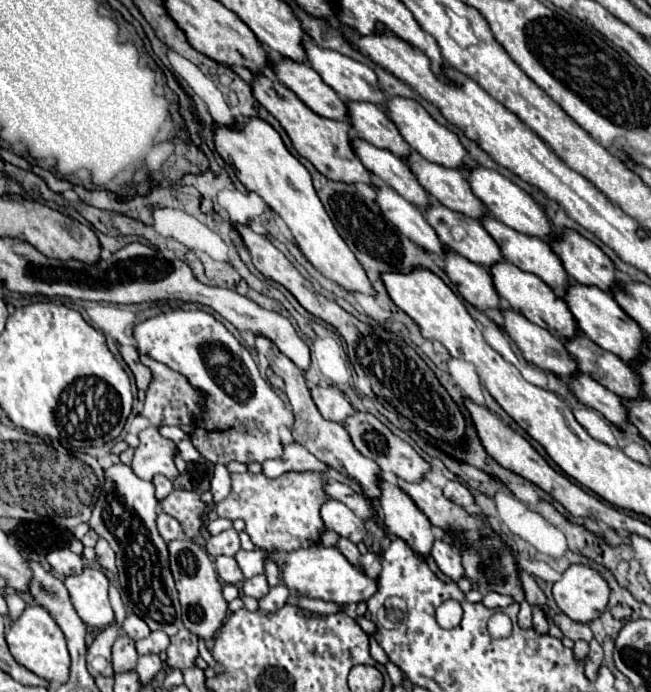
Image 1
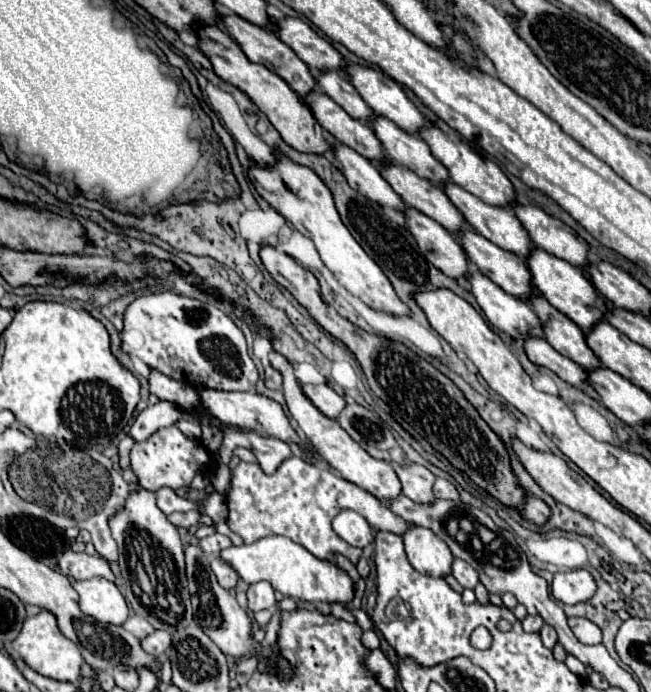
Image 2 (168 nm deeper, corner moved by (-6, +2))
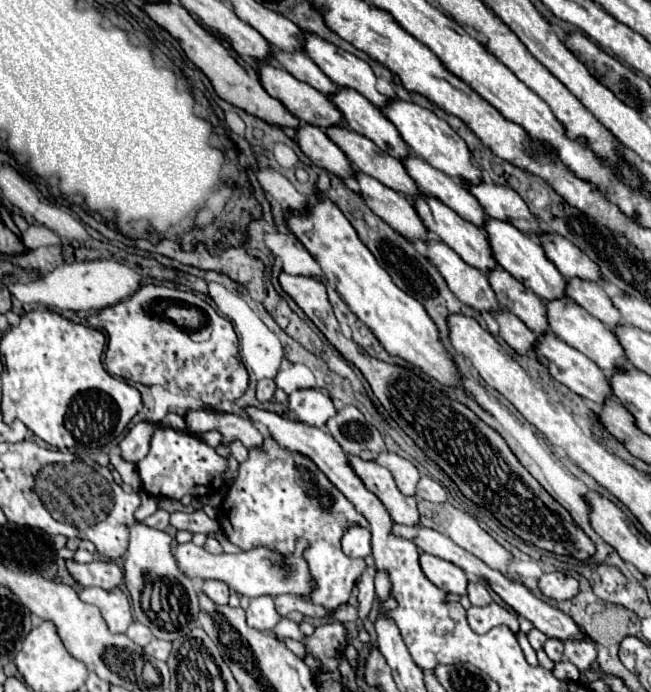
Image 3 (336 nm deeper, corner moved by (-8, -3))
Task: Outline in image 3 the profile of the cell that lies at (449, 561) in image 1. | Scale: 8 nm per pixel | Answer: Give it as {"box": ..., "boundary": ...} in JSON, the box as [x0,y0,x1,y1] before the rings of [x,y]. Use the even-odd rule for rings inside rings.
{"box":[466,579,492,605],"boundary":[[[470,579],[466,591],[468,591],[468,599],[472,601],[472,605],[488,605],[492,601],[486,585],[480,583],[478,579]]]}

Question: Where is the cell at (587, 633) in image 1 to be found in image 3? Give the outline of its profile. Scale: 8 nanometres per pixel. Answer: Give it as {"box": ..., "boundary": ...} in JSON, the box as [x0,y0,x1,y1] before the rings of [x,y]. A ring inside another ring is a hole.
{"box":[564,637,598,671],"boundary":[[[582,637],[582,639],[566,639],[564,641],[564,655],[580,669],[586,671],[590,667],[590,663],[596,661],[598,653],[596,653],[596,645],[592,643],[592,639]]]}

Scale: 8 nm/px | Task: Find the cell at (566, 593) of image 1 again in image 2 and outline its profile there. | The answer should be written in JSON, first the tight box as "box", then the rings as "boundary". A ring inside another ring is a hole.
{"box":[552,570,596,604],"boundary":[[[586,570],[556,572],[552,580],[552,596],[562,604],[578,604],[588,600],[596,590],[592,576]]]}

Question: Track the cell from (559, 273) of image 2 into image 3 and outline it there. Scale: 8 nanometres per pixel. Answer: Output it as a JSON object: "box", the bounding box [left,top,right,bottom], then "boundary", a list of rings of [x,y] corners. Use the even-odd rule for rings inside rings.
{"box":[484,219,566,301],"boundary":[[[488,219],[488,223],[484,223],[484,229],[492,243],[492,253],[496,255],[498,265],[502,265],[524,287],[532,289],[544,301],[554,301],[554,299],[566,297],[566,279],[560,275],[560,271],[556,271],[556,265],[544,255],[544,249],[540,247],[540,243],[534,237],[530,237],[530,235],[518,231],[516,227],[512,227],[510,223],[504,223],[498,219]]]}

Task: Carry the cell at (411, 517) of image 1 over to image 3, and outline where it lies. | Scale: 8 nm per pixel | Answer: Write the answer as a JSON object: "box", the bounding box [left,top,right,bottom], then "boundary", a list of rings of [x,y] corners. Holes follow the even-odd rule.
{"box":[420,553,468,595],"boundary":[[[420,553],[420,567],[422,567],[424,575],[442,591],[466,595],[468,577],[458,565],[444,561],[440,557],[434,557],[430,553]]]}

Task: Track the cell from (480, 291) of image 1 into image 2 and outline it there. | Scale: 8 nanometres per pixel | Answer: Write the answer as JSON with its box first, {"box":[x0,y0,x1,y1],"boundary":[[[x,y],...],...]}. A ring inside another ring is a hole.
{"box":[402,208,466,278],"boundary":[[[406,208],[402,216],[406,220],[408,232],[414,236],[418,248],[422,250],[428,262],[432,262],[450,278],[466,274],[466,254],[462,246],[456,242],[456,238],[444,226],[440,226],[436,220],[428,218],[416,208]]]}

